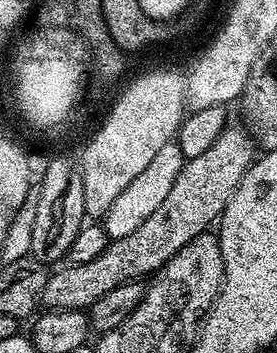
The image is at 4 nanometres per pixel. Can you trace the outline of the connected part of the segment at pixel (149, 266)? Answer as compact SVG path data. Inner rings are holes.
M228 126L218 135L216 142L212 142L212 146L200 154L200 158L183 163L168 198L164 198L163 204L148 214L144 223L134 233L128 234L128 238L110 240L104 254L100 254L100 258L92 258L92 262L67 263L62 266L66 268L54 270L59 272L51 271L46 277L41 307L55 312L89 310L92 302L108 294L108 290L153 277L181 248L188 246L192 238L207 231L221 217L224 206L228 206L232 194L255 159L254 137L245 127Z

